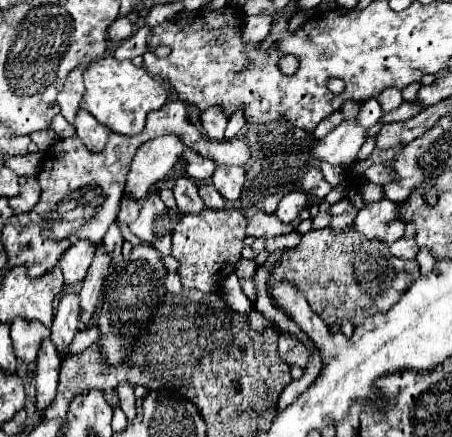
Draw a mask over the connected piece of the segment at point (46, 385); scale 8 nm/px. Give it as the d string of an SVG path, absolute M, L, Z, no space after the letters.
M45 339L37 357L37 411L41 413L55 399L57 381L59 381L59 365L61 365L61 359L51 339Z

